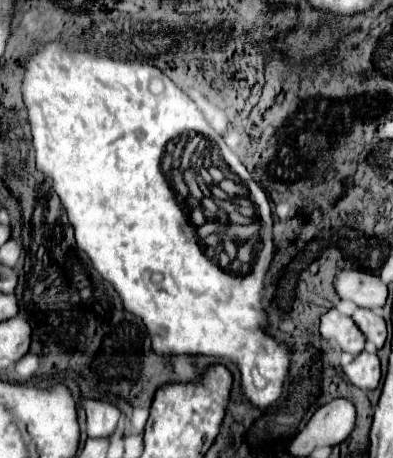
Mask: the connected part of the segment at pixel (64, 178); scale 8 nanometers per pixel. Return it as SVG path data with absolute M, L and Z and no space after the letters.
M48 43L32 57L32 61L28 63L26 75L24 75L22 95L24 95L24 103L26 103L26 109L28 109L28 119L30 119L30 125L32 125L32 143L34 143L34 149L36 149L38 169L46 177L52 179L54 189L56 189L58 197L62 199L62 205L64 205L64 209L68 213L68 219L74 227L78 247L82 247L82 251L86 251L90 255L96 271L106 281L114 283L114 287L118 287L118 295L122 295L122 303L126 303L126 309L130 313L134 313L136 317L140 317L144 321L144 325L148 327L148 331L152 335L152 349L156 353L192 353L192 355L202 353L202 355L216 355L216 357L234 359L240 365L244 395L260 409L266 409L266 407L274 405L282 397L284 379L288 375L288 349L286 349L286 345L280 345L270 335L266 335L264 329L260 327L260 323L266 323L264 307L260 303L260 291L262 291L266 269L270 265L272 243L270 243L268 237L260 237L258 255L254 255L252 269L246 275L236 275L236 273L230 273L230 271L224 271L222 267L218 267L212 259L208 259L200 251L196 229L188 221L188 217L184 215L180 205L176 203L174 189L170 187L170 183L164 175L164 169L162 169L162 163L182 163L182 135L186 135L190 131L200 131L204 137L214 137L214 131L206 123L206 119L200 113L200 109L196 107L196 103L184 91L180 91L172 83L172 79L168 79L156 67L142 65L142 63L130 63L130 61L114 61L114 59L106 59L106 57L98 57L98 55L90 55L90 53L80 53L80 51L70 51L68 47L62 47L62 43Z

